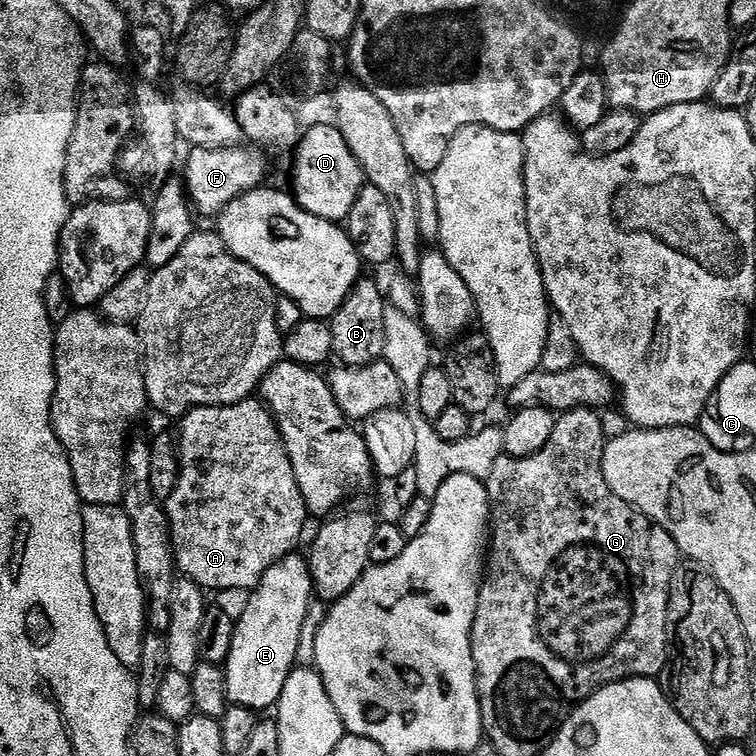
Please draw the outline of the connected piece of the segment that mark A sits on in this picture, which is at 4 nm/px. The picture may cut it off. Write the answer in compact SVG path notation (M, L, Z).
M249 398L239 400L236 404L191 409L184 413L179 424L178 459L180 461L180 474L176 477L175 490L166 502L168 530L172 541L175 567L181 577L194 581L201 590L217 588L220 592L232 592L235 588L252 588L256 583L259 585L272 566L297 551L296 543L299 542L300 535L304 532L304 523L310 520L309 510L304 505L304 499L298 490L295 478L292 477L292 467L288 461L288 455L284 452L284 445L280 442L280 434L274 417L259 399Z

